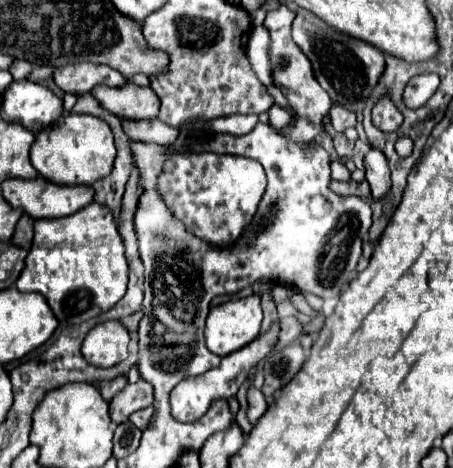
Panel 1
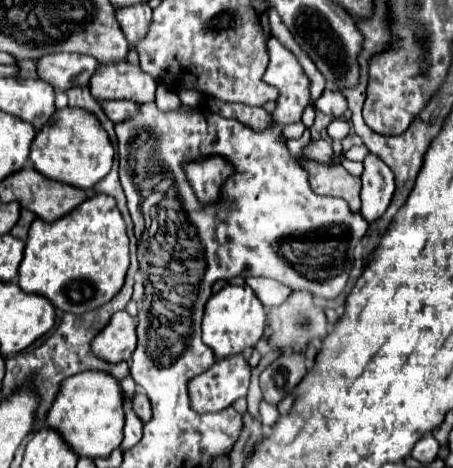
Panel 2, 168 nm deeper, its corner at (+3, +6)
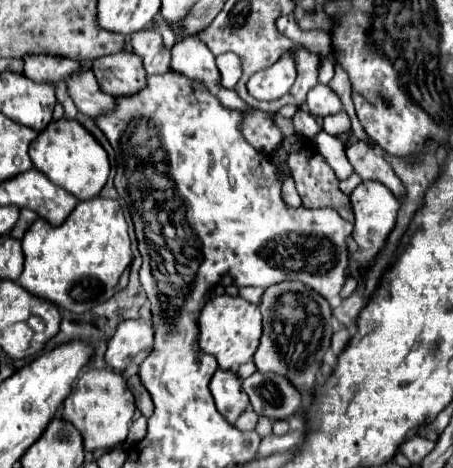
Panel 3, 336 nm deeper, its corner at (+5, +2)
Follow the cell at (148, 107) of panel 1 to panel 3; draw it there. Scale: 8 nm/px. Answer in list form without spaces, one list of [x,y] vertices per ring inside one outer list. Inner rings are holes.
[[[119,52],[113,56],[103,56],[97,58],[91,68],[99,88],[111,96],[133,96],[137,90],[143,90],[143,84],[147,84],[147,72],[137,54]],[[103,70],[111,70],[113,74],[105,78]]]

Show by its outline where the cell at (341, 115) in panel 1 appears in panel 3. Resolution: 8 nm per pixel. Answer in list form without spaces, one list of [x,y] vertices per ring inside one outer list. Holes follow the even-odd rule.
[[[317,84],[307,94],[307,106],[309,106],[309,112],[317,118],[325,118],[329,114],[337,114],[343,110],[339,96],[329,86],[323,86],[323,84]]]

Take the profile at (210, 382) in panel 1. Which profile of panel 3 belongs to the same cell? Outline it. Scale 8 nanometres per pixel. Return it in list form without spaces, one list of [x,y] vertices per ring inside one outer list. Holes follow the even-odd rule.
[[[217,370],[211,378],[209,386],[217,410],[227,418],[227,422],[235,424],[239,414],[249,406],[249,398],[241,388],[241,378],[237,372]]]

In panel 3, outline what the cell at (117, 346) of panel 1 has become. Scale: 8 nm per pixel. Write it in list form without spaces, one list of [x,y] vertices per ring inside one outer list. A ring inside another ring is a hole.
[[[137,320],[121,322],[111,342],[107,342],[105,362],[119,372],[137,370],[153,346],[153,328]]]

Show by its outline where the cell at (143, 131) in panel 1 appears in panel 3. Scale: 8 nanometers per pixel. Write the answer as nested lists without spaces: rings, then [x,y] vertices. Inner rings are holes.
[[[85,62],[83,66],[85,68],[81,70],[81,74],[67,78],[69,94],[81,114],[87,114],[91,118],[99,118],[99,114],[107,114],[115,108],[115,98],[101,92],[89,64]]]

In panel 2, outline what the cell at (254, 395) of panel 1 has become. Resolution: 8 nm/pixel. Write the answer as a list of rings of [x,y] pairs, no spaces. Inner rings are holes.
[[[261,402],[259,410],[261,410],[261,422],[263,422],[263,426],[271,428],[271,426],[277,422],[277,418],[279,418],[277,406],[269,406],[267,402]]]

